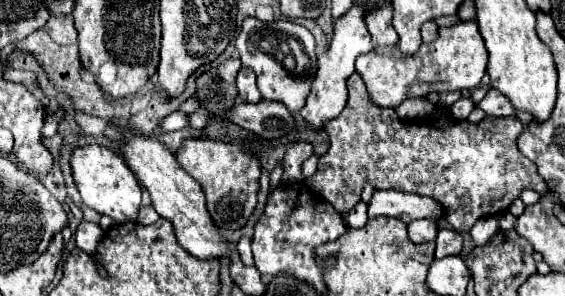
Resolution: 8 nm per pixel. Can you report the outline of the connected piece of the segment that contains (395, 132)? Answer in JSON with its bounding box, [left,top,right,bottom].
[304,73,548,233]

